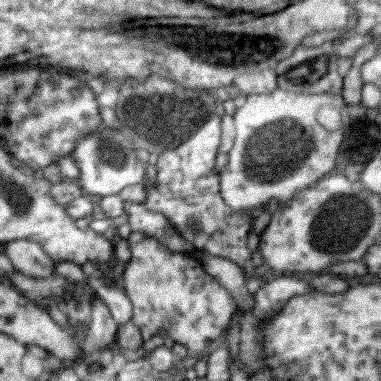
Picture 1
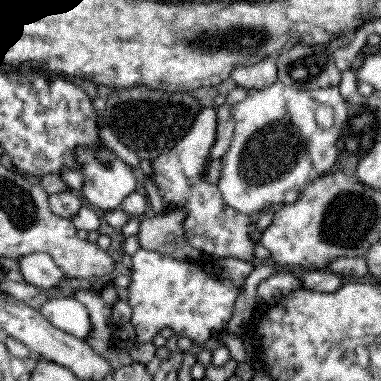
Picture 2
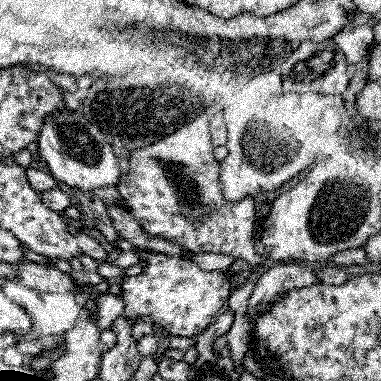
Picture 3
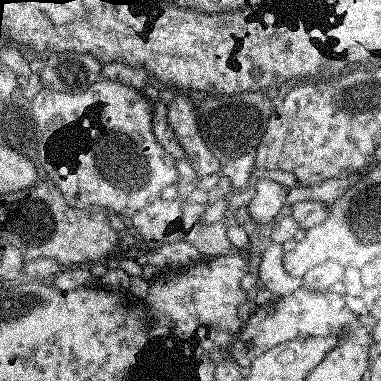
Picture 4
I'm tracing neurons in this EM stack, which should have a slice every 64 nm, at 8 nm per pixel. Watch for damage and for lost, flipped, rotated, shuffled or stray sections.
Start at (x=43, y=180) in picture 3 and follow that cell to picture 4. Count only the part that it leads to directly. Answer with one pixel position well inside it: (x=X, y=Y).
(x=307, y=213)

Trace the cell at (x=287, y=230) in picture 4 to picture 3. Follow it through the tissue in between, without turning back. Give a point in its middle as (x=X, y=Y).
(x=55, y=199)

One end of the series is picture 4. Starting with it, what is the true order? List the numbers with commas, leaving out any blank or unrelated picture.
4, 2, 1, 3

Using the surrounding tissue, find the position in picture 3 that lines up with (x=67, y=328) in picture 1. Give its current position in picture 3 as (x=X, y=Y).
(x=48, y=320)

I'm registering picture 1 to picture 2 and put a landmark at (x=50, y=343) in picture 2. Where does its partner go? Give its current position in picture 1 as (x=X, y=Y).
(x=58, y=344)

